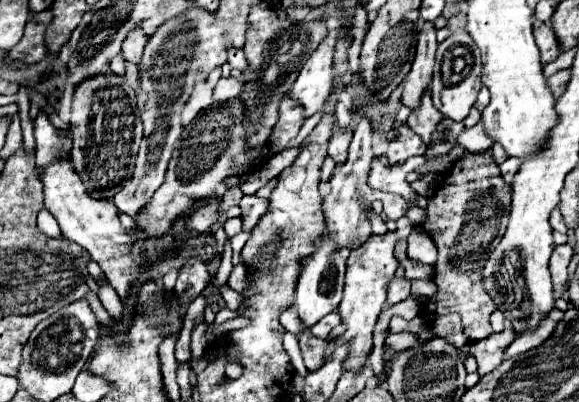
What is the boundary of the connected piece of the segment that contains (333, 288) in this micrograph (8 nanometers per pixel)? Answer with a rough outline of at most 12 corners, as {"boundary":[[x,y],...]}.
{"boundary":[[330,236],[302,260],[296,308],[314,326],[342,300],[346,260]]}

